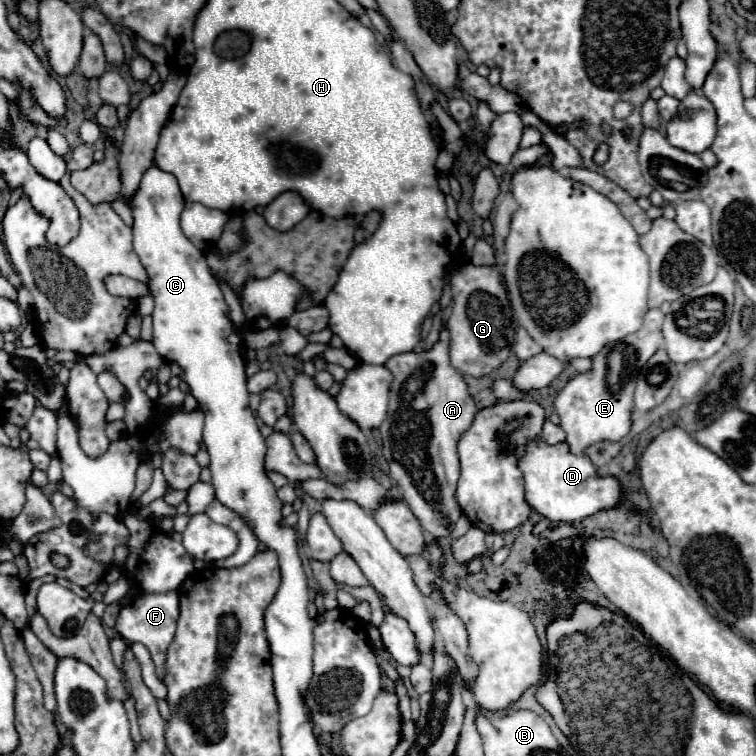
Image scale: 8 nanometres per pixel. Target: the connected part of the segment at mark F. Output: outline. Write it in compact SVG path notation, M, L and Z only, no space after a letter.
M167 592L161 596L149 596L149 594L139 594L135 596L125 608L121 608L117 622L115 622L115 632L127 640L129 644L141 642L143 646L149 648L149 654L153 658L157 676L163 680L165 678L165 662L167 662L167 648L175 638L177 630L177 618L179 618L179 594L177 592Z

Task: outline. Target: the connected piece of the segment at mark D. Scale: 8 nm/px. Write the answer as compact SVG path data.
M535 440L525 450L525 456L521 458L521 472L525 476L525 500L543 516L547 516L553 522L577 522L591 514L597 514L599 510L611 510L617 508L623 500L623 486L615 476L599 476L597 468L585 454L573 454L567 446L567 442L561 444L547 444L543 440Z

